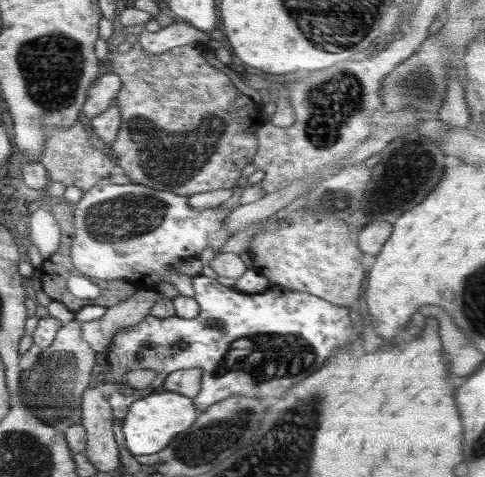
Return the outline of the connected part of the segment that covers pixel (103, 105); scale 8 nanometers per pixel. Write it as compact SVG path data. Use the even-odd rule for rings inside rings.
M103 72L89 89L87 89L87 98L83 103L82 115L92 119L107 110L113 98L121 89L121 80L113 72Z

